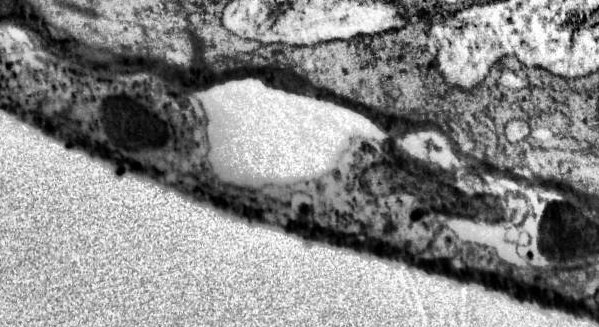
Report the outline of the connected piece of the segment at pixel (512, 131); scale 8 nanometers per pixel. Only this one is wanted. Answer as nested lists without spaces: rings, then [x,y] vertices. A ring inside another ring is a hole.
[[[513,119],[505,125],[505,137],[511,141],[511,143],[517,143],[517,141],[523,141],[525,137],[529,135],[529,125],[521,119]]]

